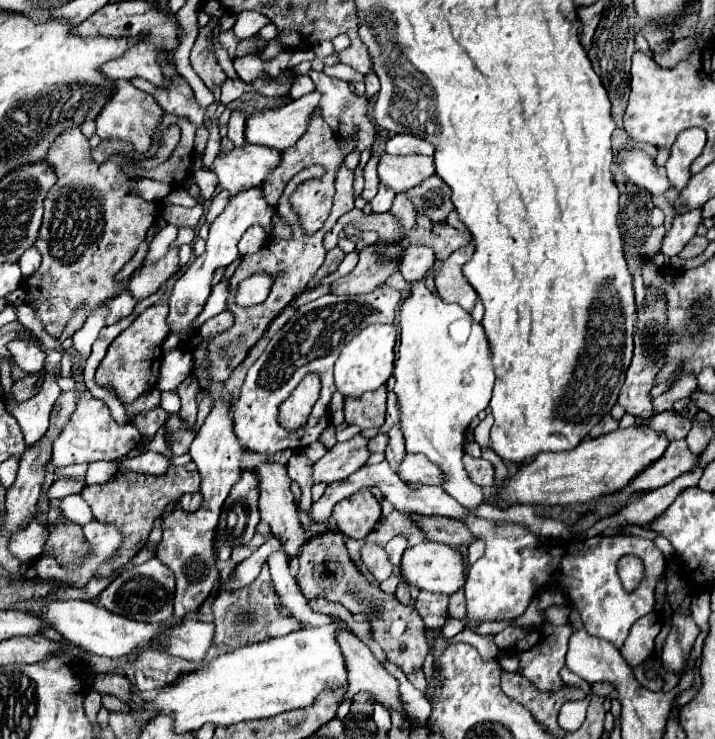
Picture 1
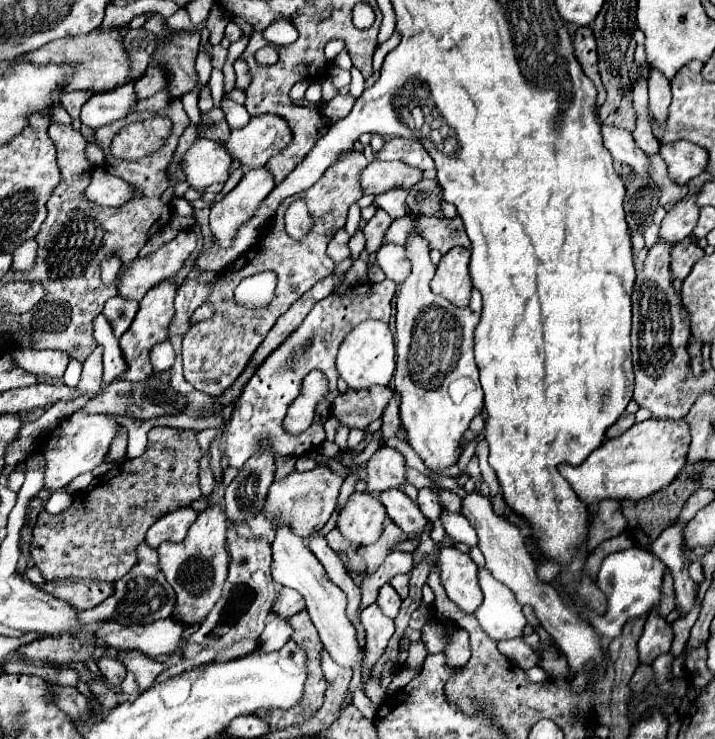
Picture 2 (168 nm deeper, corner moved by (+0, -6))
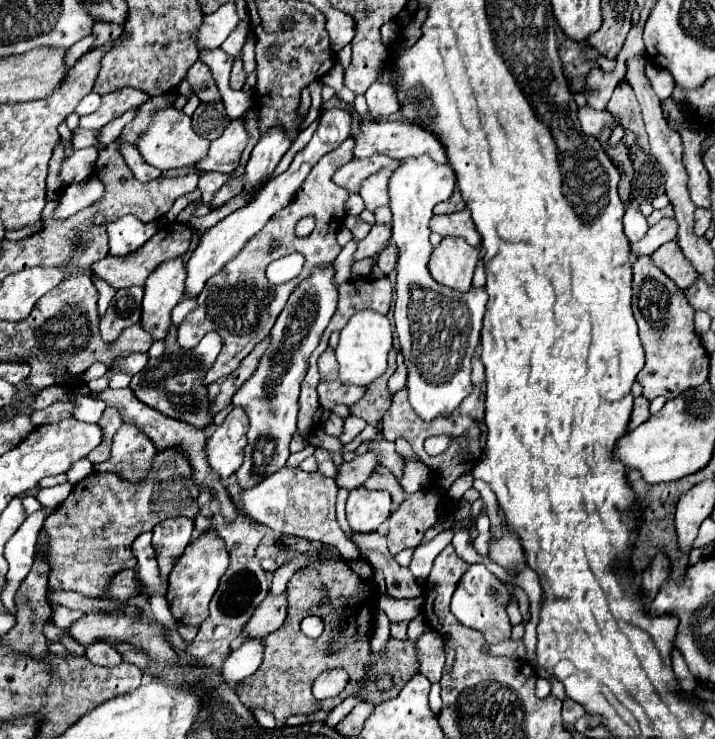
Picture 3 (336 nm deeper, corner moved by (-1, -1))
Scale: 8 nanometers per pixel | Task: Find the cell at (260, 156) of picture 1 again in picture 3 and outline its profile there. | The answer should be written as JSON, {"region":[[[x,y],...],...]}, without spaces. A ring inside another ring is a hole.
{"region":[[[168,106],[164,110],[158,110],[152,116],[152,124],[148,132],[138,140],[138,152],[142,158],[160,170],[170,170],[170,168],[184,168],[184,166],[196,166],[202,158],[206,158],[206,148],[210,148],[210,140],[198,136],[190,120],[184,112],[176,110],[174,106]]]}

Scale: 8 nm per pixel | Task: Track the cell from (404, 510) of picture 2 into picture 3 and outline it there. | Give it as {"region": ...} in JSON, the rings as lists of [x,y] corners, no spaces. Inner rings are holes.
{"region":[[[378,466],[376,472],[366,480],[364,486],[370,488],[370,490],[386,490],[386,492],[390,492],[392,502],[394,502],[396,506],[400,506],[400,504],[406,500],[406,494],[404,494],[400,482],[398,482],[398,480],[390,474],[390,470],[386,470],[384,466]]]}

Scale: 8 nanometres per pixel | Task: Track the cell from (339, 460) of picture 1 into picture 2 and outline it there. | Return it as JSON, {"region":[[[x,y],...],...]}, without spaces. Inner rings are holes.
{"region":[[[315,467],[313,471],[291,471],[285,479],[273,481],[269,487],[269,493],[265,497],[263,511],[269,519],[273,519],[277,525],[289,527],[299,537],[309,537],[313,531],[319,531],[335,511],[337,495],[343,485],[343,477],[339,477],[329,467]]]}

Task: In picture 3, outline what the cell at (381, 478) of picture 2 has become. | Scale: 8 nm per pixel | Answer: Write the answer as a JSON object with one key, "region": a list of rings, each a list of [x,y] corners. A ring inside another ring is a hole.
{"region":[[[366,452],[356,456],[352,462],[344,462],[340,466],[340,472],[336,476],[336,482],[340,488],[360,488],[364,486],[366,478],[370,478],[370,474],[374,472],[374,468],[380,466],[378,454],[376,452]]]}

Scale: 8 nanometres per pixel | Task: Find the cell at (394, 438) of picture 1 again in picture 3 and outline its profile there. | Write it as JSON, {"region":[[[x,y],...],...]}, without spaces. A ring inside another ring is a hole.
{"region":[[[398,356],[398,368],[390,376],[390,380],[388,380],[388,392],[390,392],[390,396],[394,396],[404,386],[406,386],[406,366],[402,364],[402,356]]]}

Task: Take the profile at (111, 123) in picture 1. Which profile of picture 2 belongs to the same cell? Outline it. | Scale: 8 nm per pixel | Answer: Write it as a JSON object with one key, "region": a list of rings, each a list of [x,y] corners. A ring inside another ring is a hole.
{"region":[[[115,87],[105,93],[95,93],[81,107],[81,121],[91,129],[99,129],[109,125],[111,121],[123,119],[135,105],[135,91],[133,87]]]}

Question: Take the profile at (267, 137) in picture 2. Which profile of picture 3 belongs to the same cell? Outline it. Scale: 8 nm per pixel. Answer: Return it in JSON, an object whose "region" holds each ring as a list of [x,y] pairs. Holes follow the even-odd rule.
{"region":[[[236,118],[226,126],[224,134],[210,144],[208,156],[198,162],[198,170],[202,172],[222,172],[230,174],[238,168],[238,158],[248,144],[248,130],[244,126],[244,118]]]}

